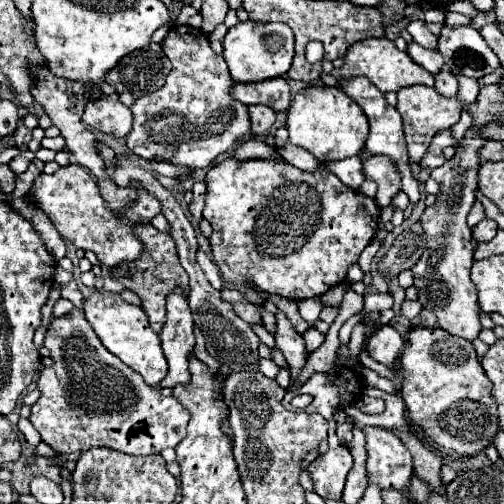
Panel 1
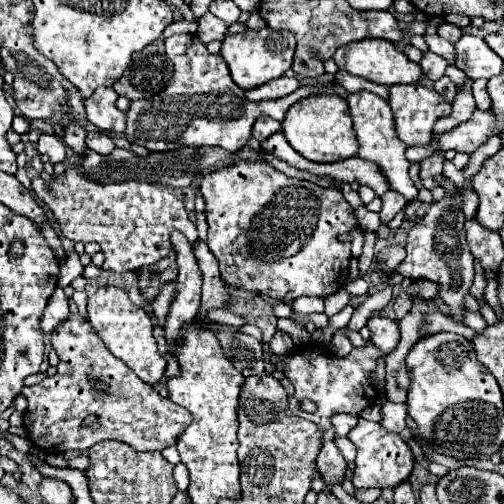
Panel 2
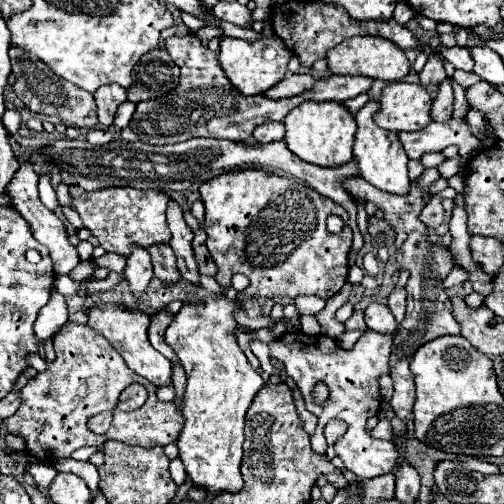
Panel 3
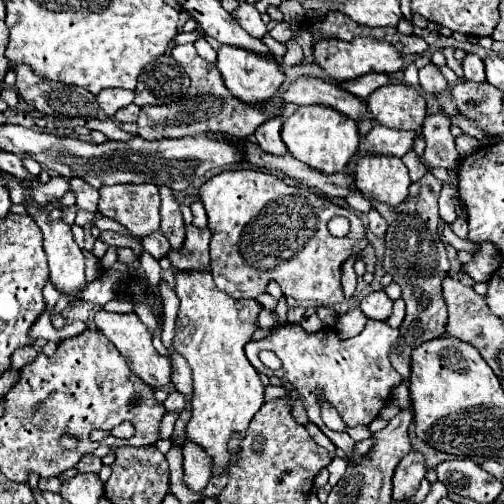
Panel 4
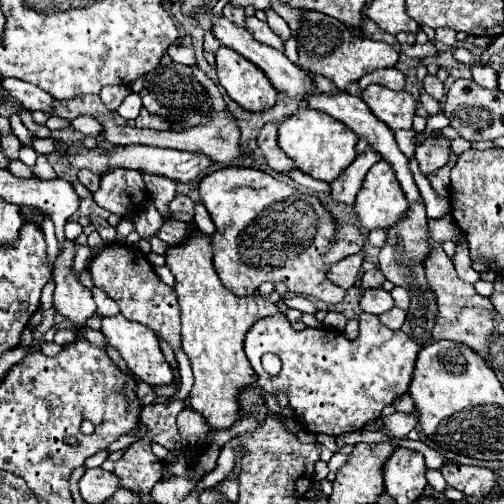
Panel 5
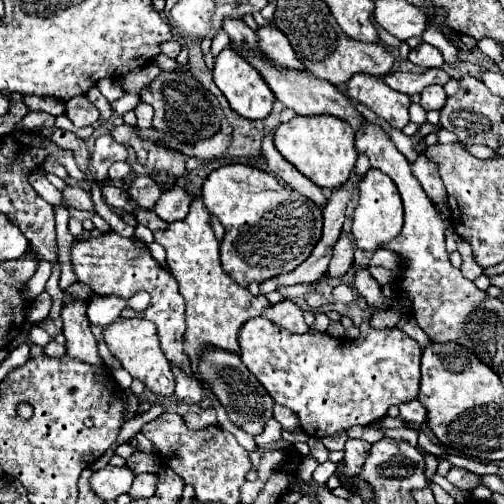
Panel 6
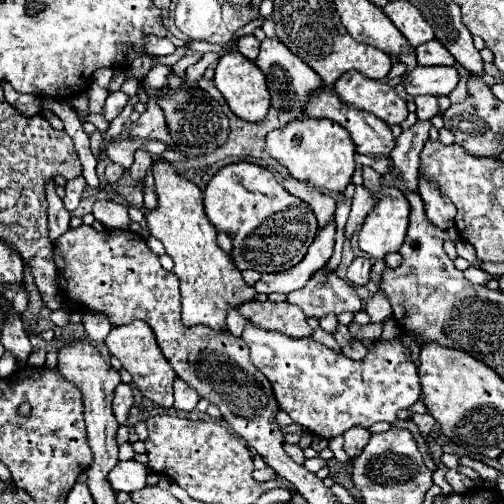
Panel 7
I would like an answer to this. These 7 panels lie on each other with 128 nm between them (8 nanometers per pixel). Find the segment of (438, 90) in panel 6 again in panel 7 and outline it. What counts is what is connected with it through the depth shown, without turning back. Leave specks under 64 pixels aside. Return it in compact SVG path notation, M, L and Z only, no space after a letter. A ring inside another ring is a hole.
M416 96L416 116L418 120L430 120L432 116L440 114L438 98L436 96Z

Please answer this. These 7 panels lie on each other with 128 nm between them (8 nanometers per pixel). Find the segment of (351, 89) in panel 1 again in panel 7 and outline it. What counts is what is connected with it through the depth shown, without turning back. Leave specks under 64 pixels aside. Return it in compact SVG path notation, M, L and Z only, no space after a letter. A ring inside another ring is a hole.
M364 168L362 170L364 174L364 188L368 188L378 200L374 204L374 208L370 210L368 218L364 220L364 224L360 226L360 232L358 232L358 244L360 244L360 250L366 252L370 258L380 258L384 260L384 256L388 252L398 252L398 248L402 246L404 238L406 238L406 230L408 230L408 216L410 216L410 204L406 200L406 196L398 190L398 188L392 188L392 186L384 186L382 184L382 176L372 170L372 168Z

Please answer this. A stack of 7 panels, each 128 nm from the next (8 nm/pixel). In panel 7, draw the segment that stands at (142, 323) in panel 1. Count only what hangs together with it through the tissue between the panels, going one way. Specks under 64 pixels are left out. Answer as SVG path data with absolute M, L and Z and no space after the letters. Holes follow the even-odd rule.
M134 320L130 324L114 326L110 330L110 334L106 336L106 346L108 346L110 354L116 356L122 362L122 366L132 374L136 388L148 400L152 400L152 402L172 402L172 384L176 380L176 374L174 374L172 366L168 364L168 360L162 356L158 344L156 344L156 336L146 322Z

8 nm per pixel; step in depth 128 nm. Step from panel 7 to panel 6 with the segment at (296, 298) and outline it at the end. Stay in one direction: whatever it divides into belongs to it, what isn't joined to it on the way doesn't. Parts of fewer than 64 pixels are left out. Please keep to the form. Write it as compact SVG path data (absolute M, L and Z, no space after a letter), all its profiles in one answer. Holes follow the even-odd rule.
M346 284L336 286L336 288L334 288L334 292L332 292L332 300L334 300L334 302L338 302L338 304L346 304L346 306L350 306L350 304L354 302L352 288L350 288L350 286L346 286Z

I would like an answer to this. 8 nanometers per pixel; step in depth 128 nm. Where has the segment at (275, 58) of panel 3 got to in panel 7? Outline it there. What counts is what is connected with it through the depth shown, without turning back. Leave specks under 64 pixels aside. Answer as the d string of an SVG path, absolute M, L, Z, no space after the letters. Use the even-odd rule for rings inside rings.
M232 50L228 54L224 54L218 64L216 64L216 76L214 76L214 84L216 88L222 92L222 96L226 98L230 110L246 120L246 122L260 122L264 120L264 116L268 114L270 108L270 96L268 96L268 88L266 88L266 80L264 74L256 68L256 64L252 60L248 60L246 56L242 56L238 50Z

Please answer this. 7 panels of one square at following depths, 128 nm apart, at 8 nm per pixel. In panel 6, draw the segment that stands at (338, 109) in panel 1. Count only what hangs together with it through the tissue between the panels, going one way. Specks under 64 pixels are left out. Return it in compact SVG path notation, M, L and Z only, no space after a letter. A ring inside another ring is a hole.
M294 116L290 122L284 122L276 128L274 144L288 162L292 162L304 176L308 176L320 188L334 190L342 186L354 172L354 130L348 122L336 116Z

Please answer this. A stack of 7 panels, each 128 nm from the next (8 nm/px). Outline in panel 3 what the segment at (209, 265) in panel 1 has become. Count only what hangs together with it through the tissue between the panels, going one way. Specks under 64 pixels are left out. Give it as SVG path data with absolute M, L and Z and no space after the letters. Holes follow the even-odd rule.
M72 186L72 208L80 214L84 228L98 238L100 246L106 252L130 256L134 246L148 250L154 244L170 242L170 228L166 224L166 208L170 196L156 190L138 190L138 188L104 188L96 192L84 192L82 188Z

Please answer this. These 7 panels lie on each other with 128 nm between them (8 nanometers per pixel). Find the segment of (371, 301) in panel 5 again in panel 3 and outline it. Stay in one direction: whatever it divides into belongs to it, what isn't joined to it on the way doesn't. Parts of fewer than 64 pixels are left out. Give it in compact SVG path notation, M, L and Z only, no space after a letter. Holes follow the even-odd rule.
M370 304L366 308L366 324L370 330L380 334L396 334L398 330L398 322L394 320L390 308L384 304Z

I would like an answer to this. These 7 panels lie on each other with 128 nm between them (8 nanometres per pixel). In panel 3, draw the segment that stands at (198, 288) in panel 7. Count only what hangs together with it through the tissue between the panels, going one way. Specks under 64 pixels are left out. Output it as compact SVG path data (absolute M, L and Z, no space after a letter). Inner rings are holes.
M220 296L216 300L208 298L206 304L188 304L174 316L172 324L166 330L166 344L176 352L186 372L186 390L182 396L182 414L186 416L184 430L180 432L176 446L180 450L180 460L186 466L186 472L192 480L192 486L206 490L206 494L222 494L222 492L240 492L242 476L240 476L240 460L242 460L242 442L244 442L244 416L248 406L252 404L256 392L264 386L260 374L250 366L246 354L240 350L236 336L232 330L236 328L234 310L240 306L238 300L228 300Z

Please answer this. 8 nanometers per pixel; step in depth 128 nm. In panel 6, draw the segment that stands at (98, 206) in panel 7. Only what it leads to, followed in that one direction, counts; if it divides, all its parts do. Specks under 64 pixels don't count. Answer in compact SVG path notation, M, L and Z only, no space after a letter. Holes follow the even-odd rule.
M66 186L66 188L62 190L62 196L64 196L64 206L66 206L66 208L94 210L90 192L86 192L86 190L80 188L80 186Z

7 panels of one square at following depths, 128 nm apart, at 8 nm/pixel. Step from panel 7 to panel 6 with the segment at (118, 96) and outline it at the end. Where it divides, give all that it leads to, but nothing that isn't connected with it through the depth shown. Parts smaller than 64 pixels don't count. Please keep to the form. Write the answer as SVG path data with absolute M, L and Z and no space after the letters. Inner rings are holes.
M124 94L120 100L116 100L116 102L112 104L112 110L122 116L122 114L134 110L138 104L140 104L140 96L138 96L138 94Z

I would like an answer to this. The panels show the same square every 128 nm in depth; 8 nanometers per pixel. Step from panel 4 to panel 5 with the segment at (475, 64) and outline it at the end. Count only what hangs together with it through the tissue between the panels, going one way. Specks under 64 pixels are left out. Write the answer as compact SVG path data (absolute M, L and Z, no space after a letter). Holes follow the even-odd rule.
M480 64L480 66L472 66L472 80L484 88L496 88L496 70L486 66L486 64Z

